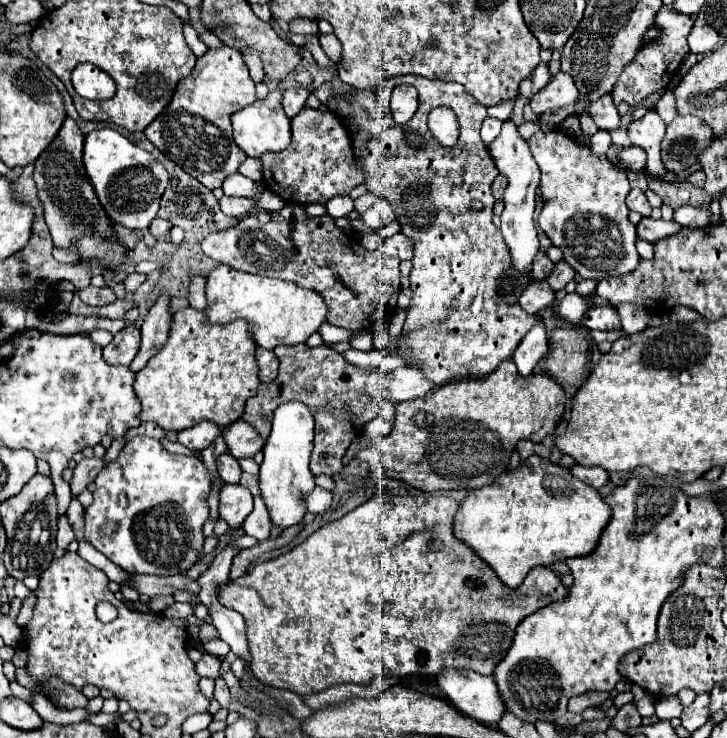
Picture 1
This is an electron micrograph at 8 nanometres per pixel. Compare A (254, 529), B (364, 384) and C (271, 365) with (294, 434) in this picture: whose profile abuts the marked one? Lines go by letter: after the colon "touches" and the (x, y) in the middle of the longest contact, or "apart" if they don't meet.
A: touches (267, 510)
B: touches (314, 427)
C: apart

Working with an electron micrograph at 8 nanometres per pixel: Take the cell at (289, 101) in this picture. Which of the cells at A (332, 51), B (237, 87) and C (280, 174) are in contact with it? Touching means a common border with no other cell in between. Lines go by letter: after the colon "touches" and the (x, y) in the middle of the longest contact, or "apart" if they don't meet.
A: apart
B: apart
C: touches (297, 112)

